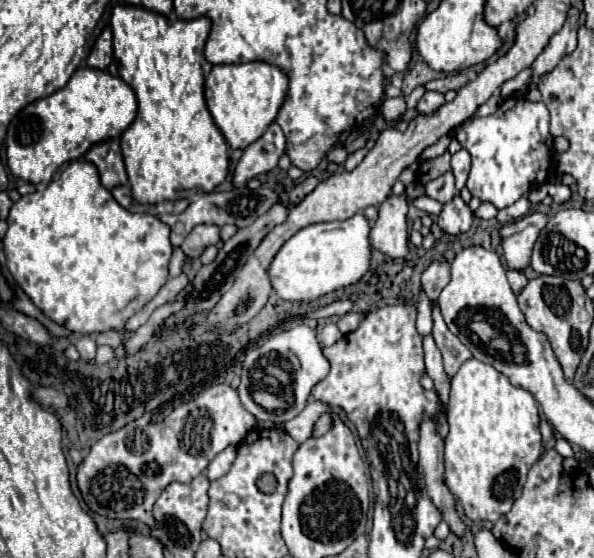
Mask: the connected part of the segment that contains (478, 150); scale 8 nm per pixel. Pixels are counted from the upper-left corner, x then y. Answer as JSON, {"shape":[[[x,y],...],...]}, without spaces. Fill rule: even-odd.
{"shape":[[[510,96],[494,114],[460,124],[454,136],[472,156],[466,188],[472,196],[478,196],[482,202],[492,202],[498,210],[514,204],[520,196],[530,192],[530,188],[554,178],[554,136],[548,130],[548,108],[544,102]]]}

